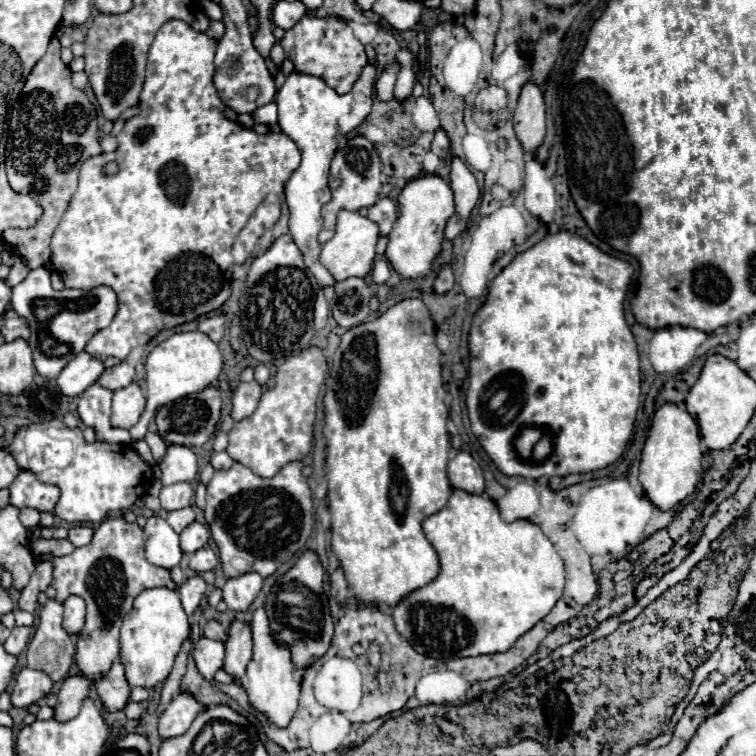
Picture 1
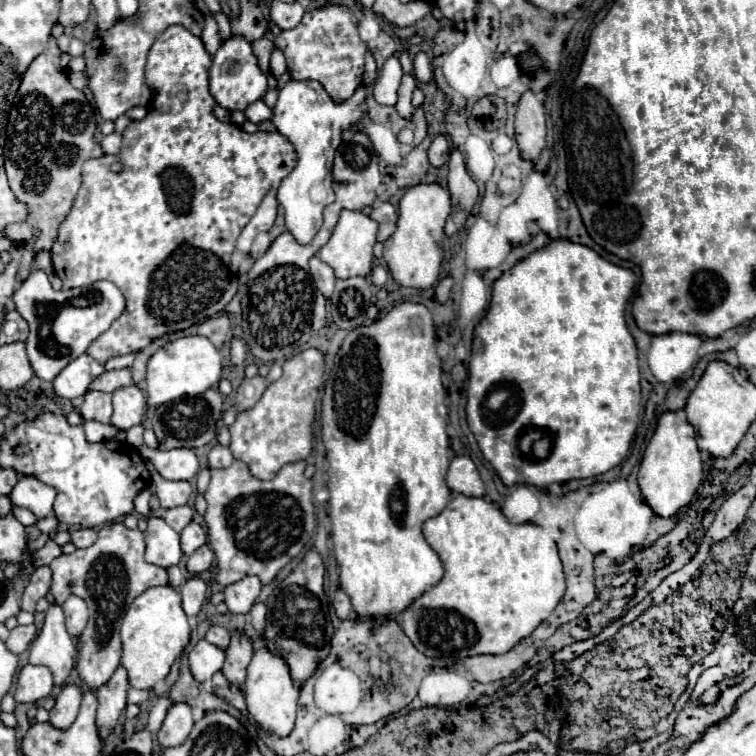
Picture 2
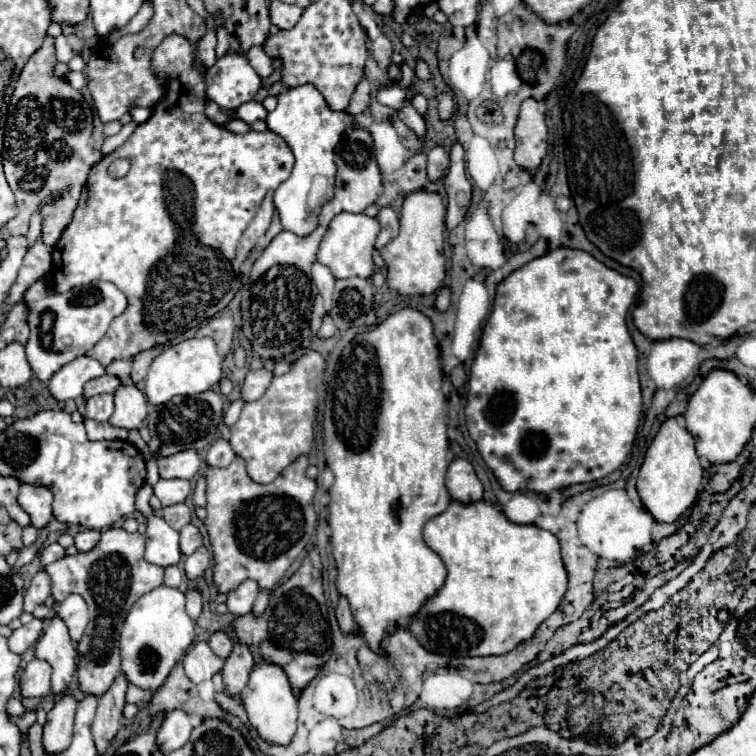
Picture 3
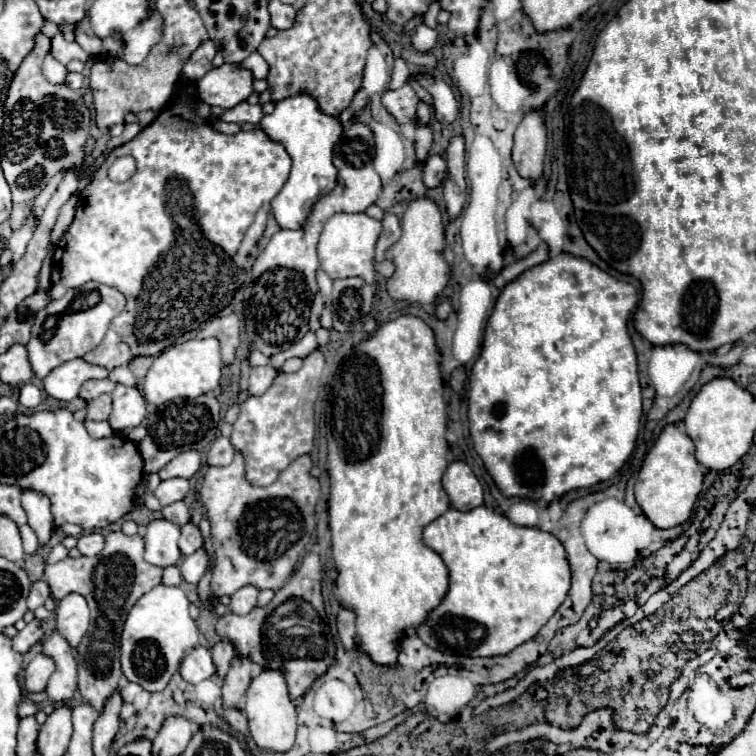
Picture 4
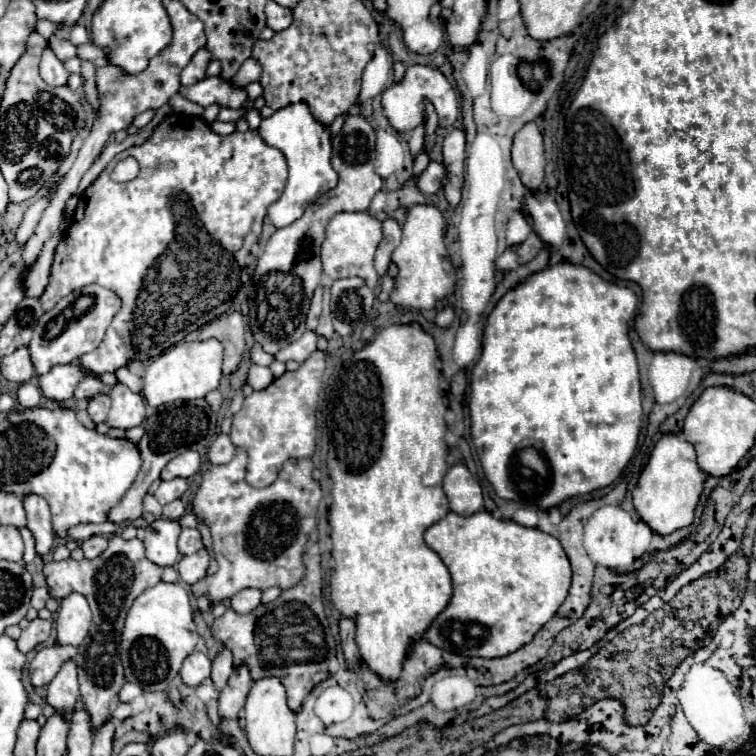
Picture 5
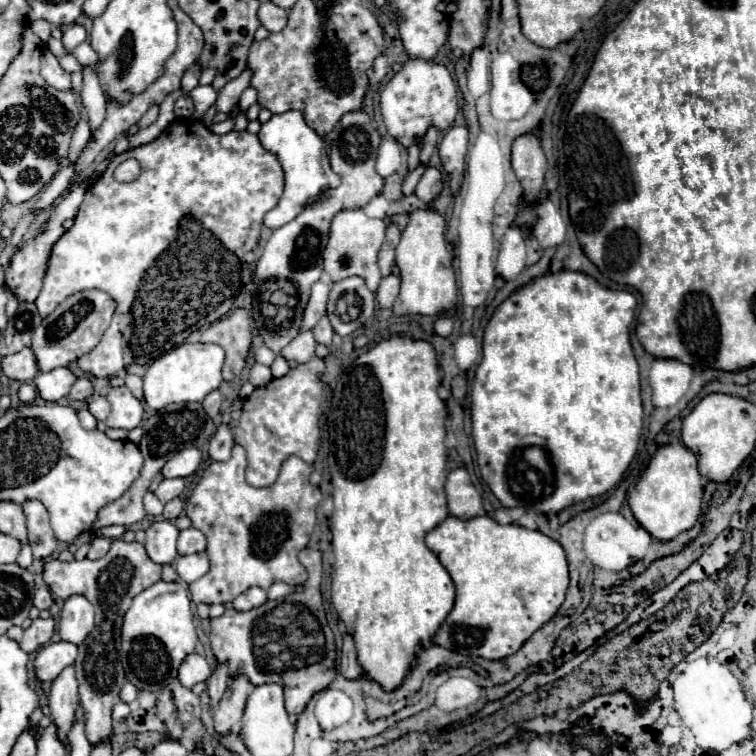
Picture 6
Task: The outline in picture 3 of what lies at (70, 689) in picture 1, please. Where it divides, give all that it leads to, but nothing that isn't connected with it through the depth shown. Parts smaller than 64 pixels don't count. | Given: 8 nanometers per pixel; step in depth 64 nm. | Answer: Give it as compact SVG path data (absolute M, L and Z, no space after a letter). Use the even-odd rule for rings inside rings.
M66 692L56 700L54 708L48 712L48 722L44 724L44 734L42 734L42 744L48 752L52 754L62 752L70 744L76 706L78 700L70 692Z

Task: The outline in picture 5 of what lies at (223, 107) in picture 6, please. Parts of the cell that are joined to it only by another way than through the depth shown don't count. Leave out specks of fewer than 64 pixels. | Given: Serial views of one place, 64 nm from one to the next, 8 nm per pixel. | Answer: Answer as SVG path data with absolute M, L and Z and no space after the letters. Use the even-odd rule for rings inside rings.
M248 58L248 60L240 66L240 70L238 70L238 74L234 76L232 82L234 82L236 86L248 86L250 82L260 80L260 74L262 74L260 62L256 62L256 58Z

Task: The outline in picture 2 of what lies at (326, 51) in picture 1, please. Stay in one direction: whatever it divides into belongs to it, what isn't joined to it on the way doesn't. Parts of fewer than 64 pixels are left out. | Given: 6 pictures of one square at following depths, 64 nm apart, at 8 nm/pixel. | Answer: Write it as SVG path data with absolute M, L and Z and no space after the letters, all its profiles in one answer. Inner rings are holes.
M328 4L320 10L314 12L306 12L302 22L292 28L292 30L282 30L280 36L274 38L274 46L280 48L286 56L286 64L290 68L290 76L294 80L318 80L326 92L336 100L342 102L346 98L352 96L352 92L360 86L362 76L364 76L364 54L366 54L366 44L358 38L356 32L356 20L354 16L348 12L346 6L340 4Z

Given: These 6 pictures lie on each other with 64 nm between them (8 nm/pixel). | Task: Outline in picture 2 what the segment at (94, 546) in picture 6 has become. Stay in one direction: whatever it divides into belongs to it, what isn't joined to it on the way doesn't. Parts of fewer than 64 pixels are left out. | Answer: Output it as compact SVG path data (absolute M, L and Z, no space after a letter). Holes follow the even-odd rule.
M80 528L80 530L70 532L72 544L74 544L76 548L88 548L88 546L92 546L94 540L96 540L96 534L98 534L98 532L96 532L94 528Z

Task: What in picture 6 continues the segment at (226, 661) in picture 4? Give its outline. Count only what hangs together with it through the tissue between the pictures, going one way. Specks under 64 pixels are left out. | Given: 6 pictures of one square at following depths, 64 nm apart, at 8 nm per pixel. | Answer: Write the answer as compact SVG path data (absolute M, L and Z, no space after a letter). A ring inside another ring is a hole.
M220 662L214 670L212 670L212 676L208 678L208 694L210 694L210 700L212 700L212 708L216 708L216 704L220 702L224 690L226 690L226 684L230 680L230 674L228 674L228 664L226 662Z

